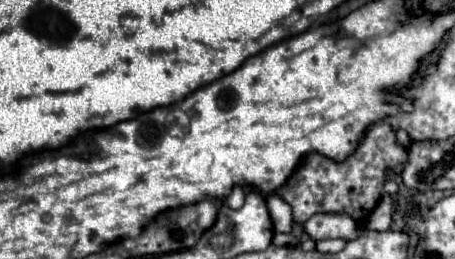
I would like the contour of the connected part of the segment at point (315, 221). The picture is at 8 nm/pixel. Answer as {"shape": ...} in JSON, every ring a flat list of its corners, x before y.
{"shape":[[314,214,306,222,306,232,310,234,312,240,324,238,354,240,364,232,364,228,360,228,348,214]]}

